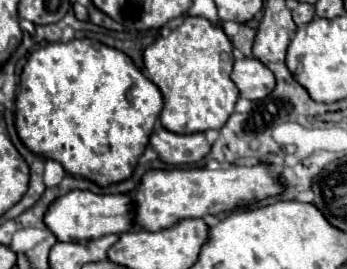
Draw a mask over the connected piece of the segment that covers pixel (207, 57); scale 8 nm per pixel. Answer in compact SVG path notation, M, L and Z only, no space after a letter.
M186 17L186 21L176 27L168 37L156 39L144 51L144 67L148 79L158 85L164 97L164 109L160 113L160 123L172 133L202 133L206 129L220 129L228 117L234 113L234 103L238 99L238 87L230 79L232 73L232 43L220 27L214 27L208 19Z

